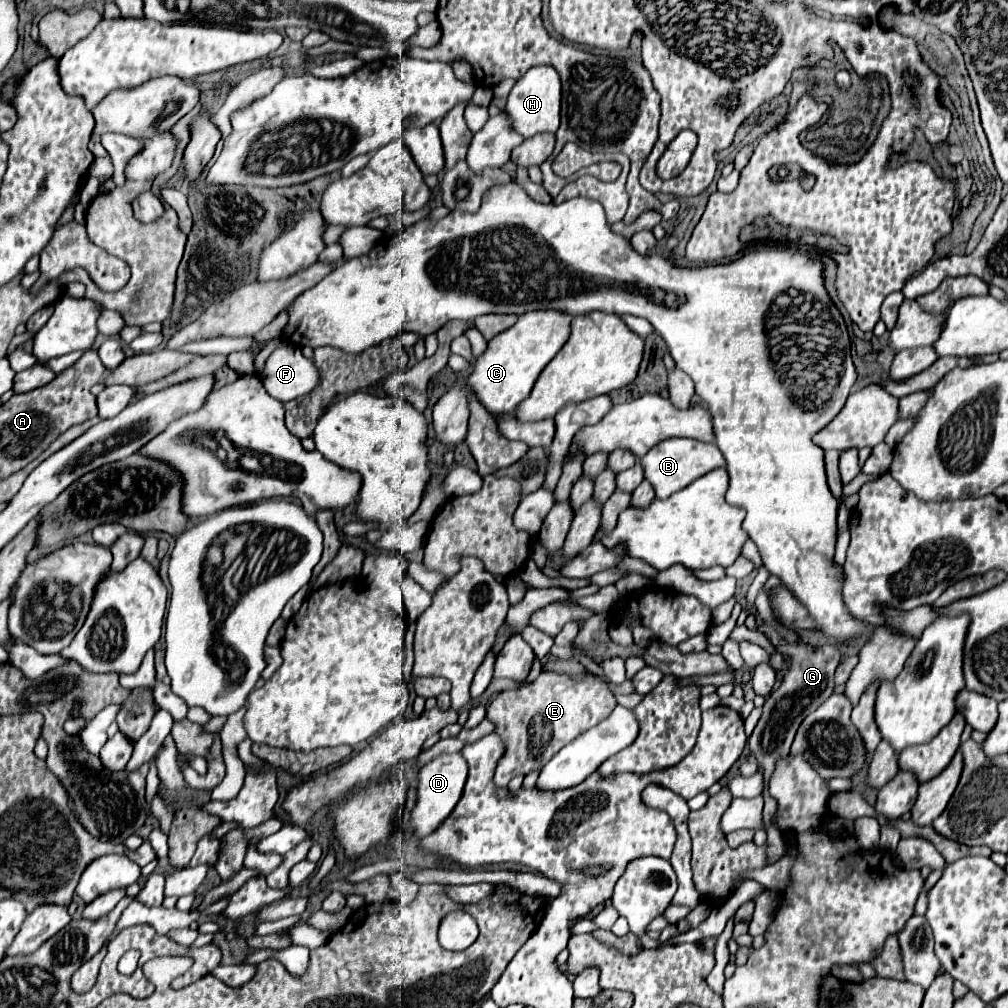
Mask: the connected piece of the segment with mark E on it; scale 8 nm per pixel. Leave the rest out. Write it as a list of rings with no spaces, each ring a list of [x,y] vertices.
[[[541,673],[533,685],[501,691],[487,705],[487,719],[495,725],[495,733],[505,745],[499,767],[493,773],[495,787],[505,789],[513,777],[539,771],[559,749],[601,719],[607,719],[613,709],[615,695],[598,679],[575,681],[559,673]]]

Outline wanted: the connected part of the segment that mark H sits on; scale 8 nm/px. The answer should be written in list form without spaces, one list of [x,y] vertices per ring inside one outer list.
[[[539,65],[529,69],[511,89],[505,105],[505,113],[511,121],[511,129],[523,137],[533,137],[537,133],[555,133],[559,129],[561,109],[561,81],[551,65]]]

